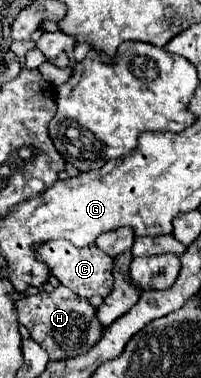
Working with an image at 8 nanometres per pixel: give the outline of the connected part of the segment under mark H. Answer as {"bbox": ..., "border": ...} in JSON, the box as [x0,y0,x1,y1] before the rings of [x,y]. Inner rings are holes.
{"bbox":[18,286,104,360],"border":[[[56,286],[52,292],[40,290],[32,296],[24,296],[18,302],[18,320],[30,330],[30,336],[48,352],[50,360],[66,360],[86,354],[104,334],[104,326],[96,316],[96,308],[74,294],[66,286]]]}

